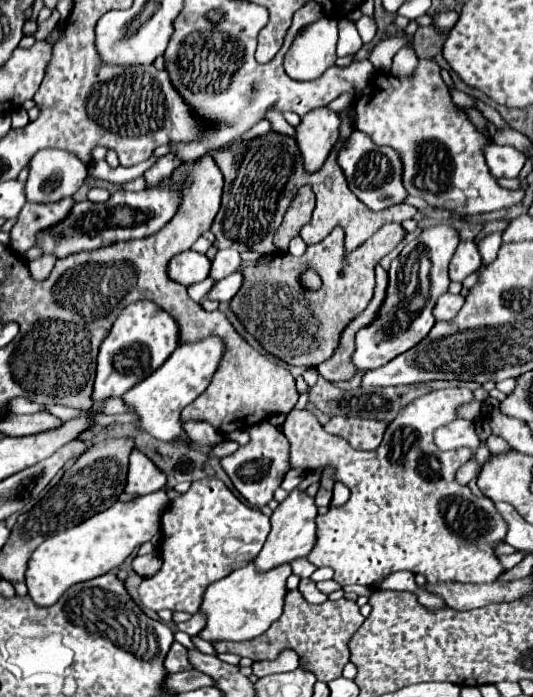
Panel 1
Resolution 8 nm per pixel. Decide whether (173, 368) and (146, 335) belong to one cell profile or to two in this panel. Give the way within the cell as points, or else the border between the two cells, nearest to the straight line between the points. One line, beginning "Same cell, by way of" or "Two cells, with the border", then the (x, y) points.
Two cells, with the border (123, 396), (126, 391), (137, 386), (146, 377), (153, 375), (154, 371), (157, 371), (174, 354), (179, 344)

